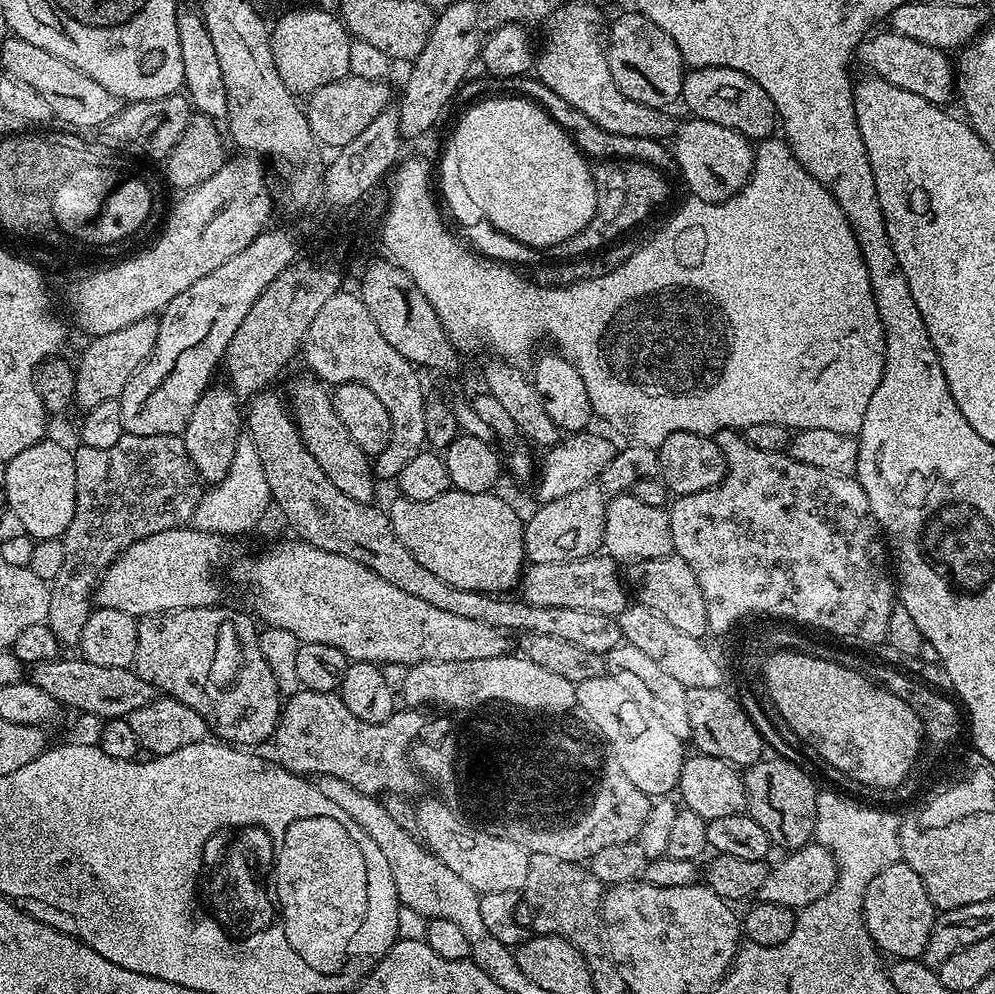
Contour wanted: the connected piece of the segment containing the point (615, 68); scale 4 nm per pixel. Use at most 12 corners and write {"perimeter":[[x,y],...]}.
{"perimeter":[[640,12],[608,30],[626,98],[665,109],[683,93],[677,44]]}

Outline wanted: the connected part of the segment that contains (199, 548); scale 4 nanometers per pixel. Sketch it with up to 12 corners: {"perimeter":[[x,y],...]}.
{"perimeter":[[181,526],[117,556],[99,607],[134,617],[215,608],[215,532]]}

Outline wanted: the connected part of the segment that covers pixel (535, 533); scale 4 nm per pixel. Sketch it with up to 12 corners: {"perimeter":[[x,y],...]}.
{"perimeter":[[621,447],[594,482],[524,520],[528,564],[603,549],[608,503],[656,476],[656,448]]}

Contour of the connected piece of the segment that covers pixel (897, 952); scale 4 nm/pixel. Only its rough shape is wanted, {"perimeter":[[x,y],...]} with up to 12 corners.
{"perimeter":[[903,862],[868,883],[873,945],[922,956],[937,917],[922,878]]}

